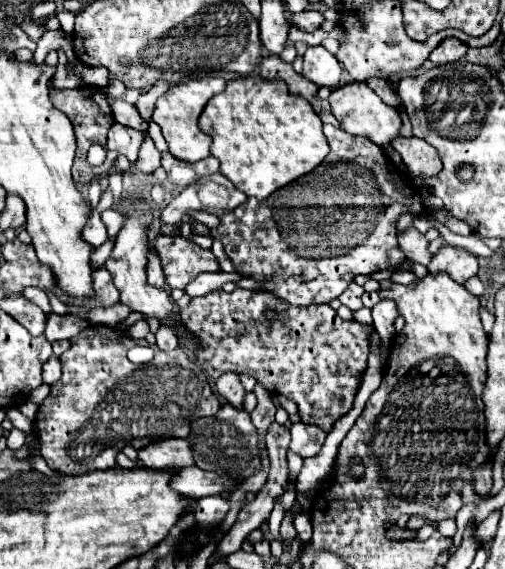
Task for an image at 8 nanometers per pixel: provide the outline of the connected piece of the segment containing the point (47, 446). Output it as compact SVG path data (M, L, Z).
M90 325L70 339L70 349L62 353L62 377L52 385L50 395L42 401L32 431L40 443L40 455L48 467L64 475L82 475L96 469L108 469L116 465L116 455L124 445L142 449L156 439L188 437L190 423L200 417L214 415L220 409L218 397L212 393L206 373L190 361L184 349L164 353L156 349L154 361L148 365L134 365L126 353L136 345L136 339L126 333L116 335L116 327Z

